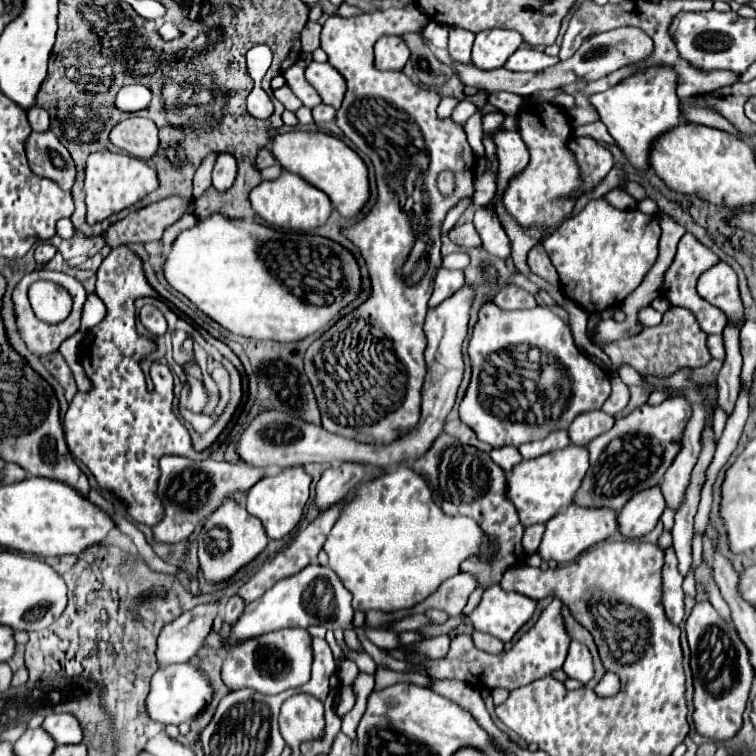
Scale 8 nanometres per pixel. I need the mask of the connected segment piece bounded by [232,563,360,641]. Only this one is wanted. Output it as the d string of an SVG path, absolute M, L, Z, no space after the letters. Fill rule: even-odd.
M310 563L302 571L278 581L270 591L266 591L260 599L246 605L244 613L232 627L236 641L264 635L282 627L310 627L310 625L326 625L326 629L354 629L360 633L360 627L352 623L354 609L350 605L352 595L346 591L338 575L324 565Z

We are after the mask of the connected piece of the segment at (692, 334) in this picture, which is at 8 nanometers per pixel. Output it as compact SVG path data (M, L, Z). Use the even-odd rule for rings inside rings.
M672 307L668 313L664 313L662 323L658 327L644 329L640 335L628 339L606 343L602 351L612 359L614 367L628 363L640 375L654 375L654 377L670 377L678 369L696 369L712 359L706 347L706 333L698 329L698 323L694 323L690 311L680 307Z

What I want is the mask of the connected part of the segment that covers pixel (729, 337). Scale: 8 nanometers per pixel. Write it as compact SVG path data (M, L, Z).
M726 325L724 329L724 347L726 347L726 361L718 375L718 405L726 415L732 415L734 403L740 389L740 369L742 369L742 355L738 345L738 327Z

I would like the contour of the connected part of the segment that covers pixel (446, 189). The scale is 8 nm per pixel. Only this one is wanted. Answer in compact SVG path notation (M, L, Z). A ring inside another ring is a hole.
M442 171L436 179L436 185L438 185L438 191L442 195L452 195L454 187L456 187L456 179L454 179L454 173L452 171Z

